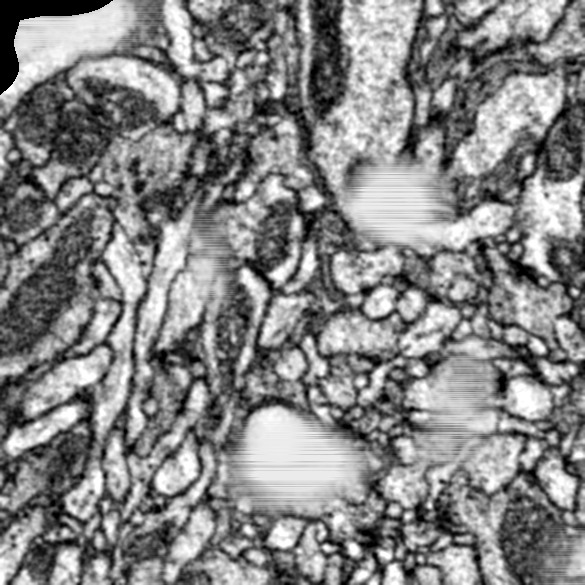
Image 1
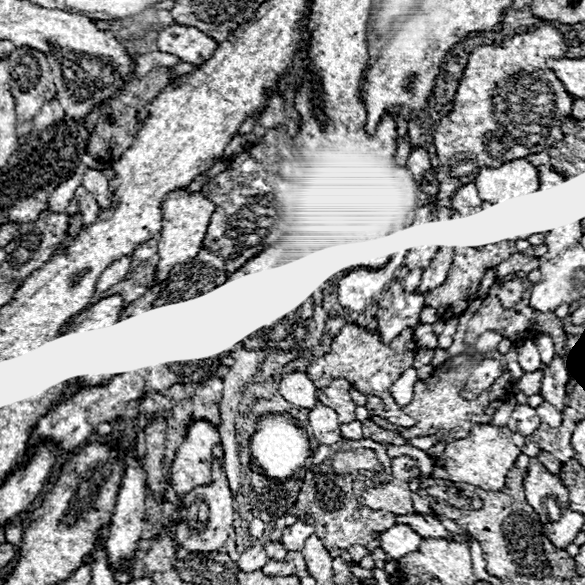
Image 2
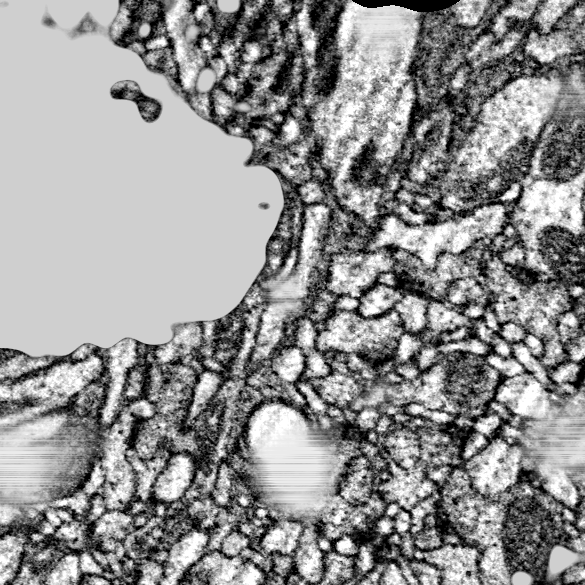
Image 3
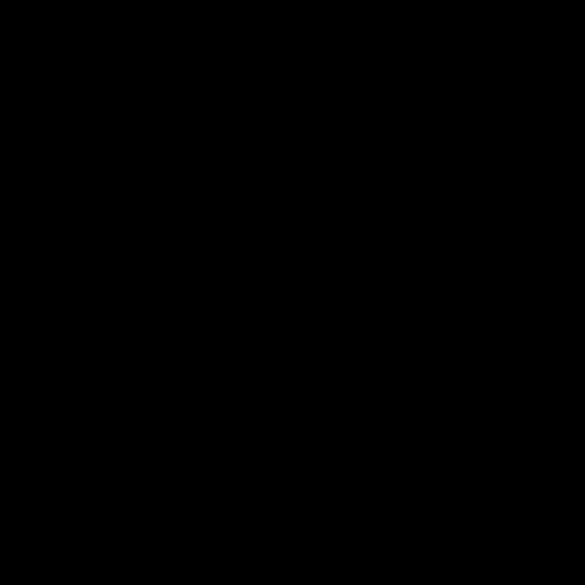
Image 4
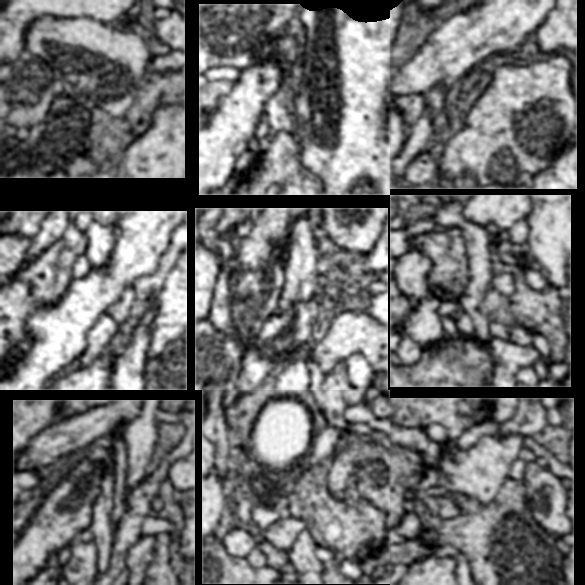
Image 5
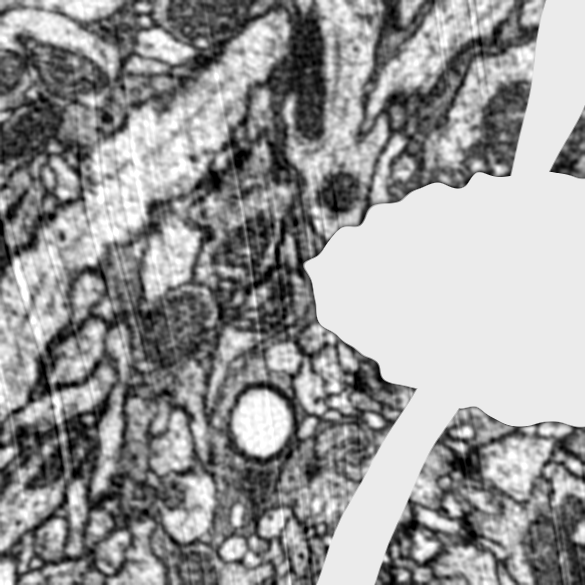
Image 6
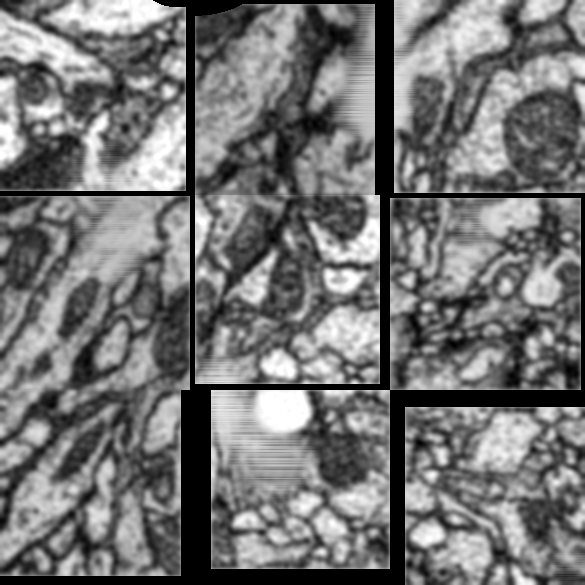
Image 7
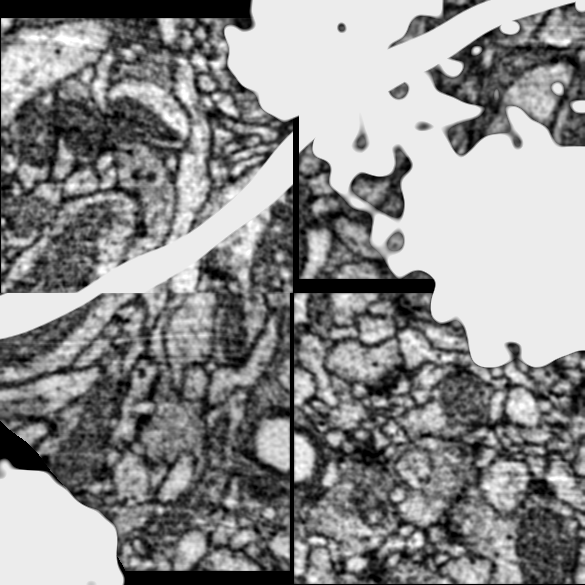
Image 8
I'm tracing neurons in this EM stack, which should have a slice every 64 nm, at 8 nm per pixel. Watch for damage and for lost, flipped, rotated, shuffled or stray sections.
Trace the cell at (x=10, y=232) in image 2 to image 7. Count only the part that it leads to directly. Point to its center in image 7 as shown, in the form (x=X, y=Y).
(x=4, y=244)

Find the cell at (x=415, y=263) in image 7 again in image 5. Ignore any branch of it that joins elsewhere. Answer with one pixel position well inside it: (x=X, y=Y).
(x=395, y=241)

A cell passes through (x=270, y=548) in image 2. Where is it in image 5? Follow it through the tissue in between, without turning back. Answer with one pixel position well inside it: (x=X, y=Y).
(x=277, y=559)

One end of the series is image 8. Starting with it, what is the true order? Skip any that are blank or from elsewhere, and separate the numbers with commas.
8, 3, 1, 5, 6, 2, 7

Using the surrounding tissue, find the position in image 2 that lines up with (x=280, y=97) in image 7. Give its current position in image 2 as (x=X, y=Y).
(x=287, y=80)

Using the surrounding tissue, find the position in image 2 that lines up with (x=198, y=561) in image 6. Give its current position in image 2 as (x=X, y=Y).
(x=218, y=577)

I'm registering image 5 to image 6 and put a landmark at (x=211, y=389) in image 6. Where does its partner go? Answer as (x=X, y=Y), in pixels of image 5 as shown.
(x=233, y=404)

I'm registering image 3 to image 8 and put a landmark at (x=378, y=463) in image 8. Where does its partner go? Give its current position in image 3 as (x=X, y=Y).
(x=366, y=438)

